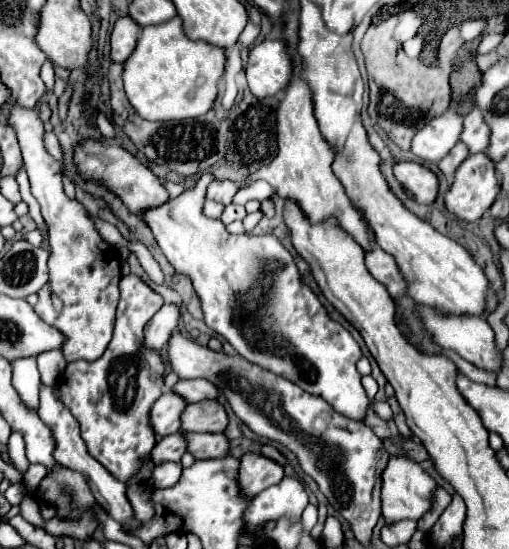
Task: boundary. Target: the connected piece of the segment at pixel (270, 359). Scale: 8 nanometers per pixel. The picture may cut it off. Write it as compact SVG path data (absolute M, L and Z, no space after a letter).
M203 174L197 185L193 189L185 189L177 197L177 201L171 199L141 213L141 219L153 231L153 237L157 239L157 245L161 247L169 263L179 273L191 277L193 287L201 299L207 327L223 335L243 359L299 385L311 395L323 397L335 411L363 421L369 399L361 385L361 375L355 367L363 355L359 343L341 323L329 317L327 309L313 293L313 289L303 283L293 255L275 235L231 235L219 219L209 219L203 215L207 187L214 179L211 174Z

